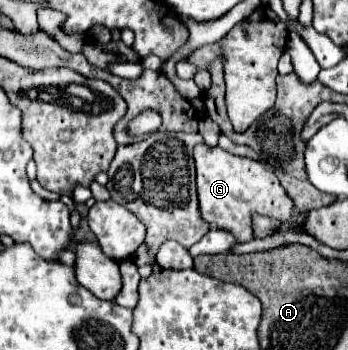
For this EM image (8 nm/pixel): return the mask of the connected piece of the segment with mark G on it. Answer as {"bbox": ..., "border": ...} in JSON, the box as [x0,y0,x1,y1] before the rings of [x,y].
{"bbox":[194,144,294,244],"border":[[[198,144],[194,148],[194,162],[198,184],[198,208],[202,220],[208,224],[216,224],[220,230],[230,230],[236,242],[244,244],[254,240],[254,226],[252,226],[254,214],[274,218],[282,224],[288,224],[292,220],[294,202],[280,186],[276,174],[266,170],[260,160],[234,156],[222,150],[220,146],[210,148],[206,144]]]}

